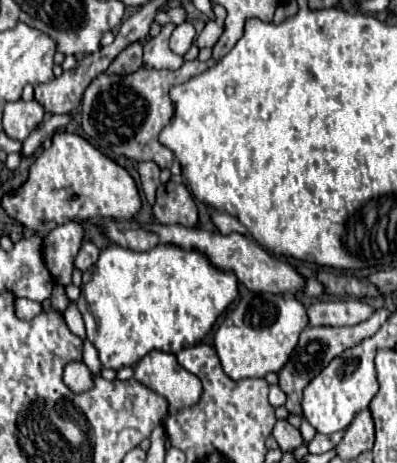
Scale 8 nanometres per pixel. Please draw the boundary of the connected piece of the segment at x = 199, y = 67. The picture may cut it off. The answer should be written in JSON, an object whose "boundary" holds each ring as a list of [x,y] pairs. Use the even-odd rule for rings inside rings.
{"boundary":[[[195,59],[195,61],[187,61],[177,71],[139,69],[127,77],[101,73],[97,79],[93,79],[93,83],[87,87],[83,95],[81,117],[83,117],[85,133],[103,151],[125,155],[135,161],[153,161],[161,169],[171,167],[173,153],[167,147],[163,147],[157,139],[161,129],[173,117],[173,103],[169,101],[169,89],[173,85],[189,81],[191,77],[207,71],[213,65],[215,65],[215,59],[209,59],[205,63]]]}

